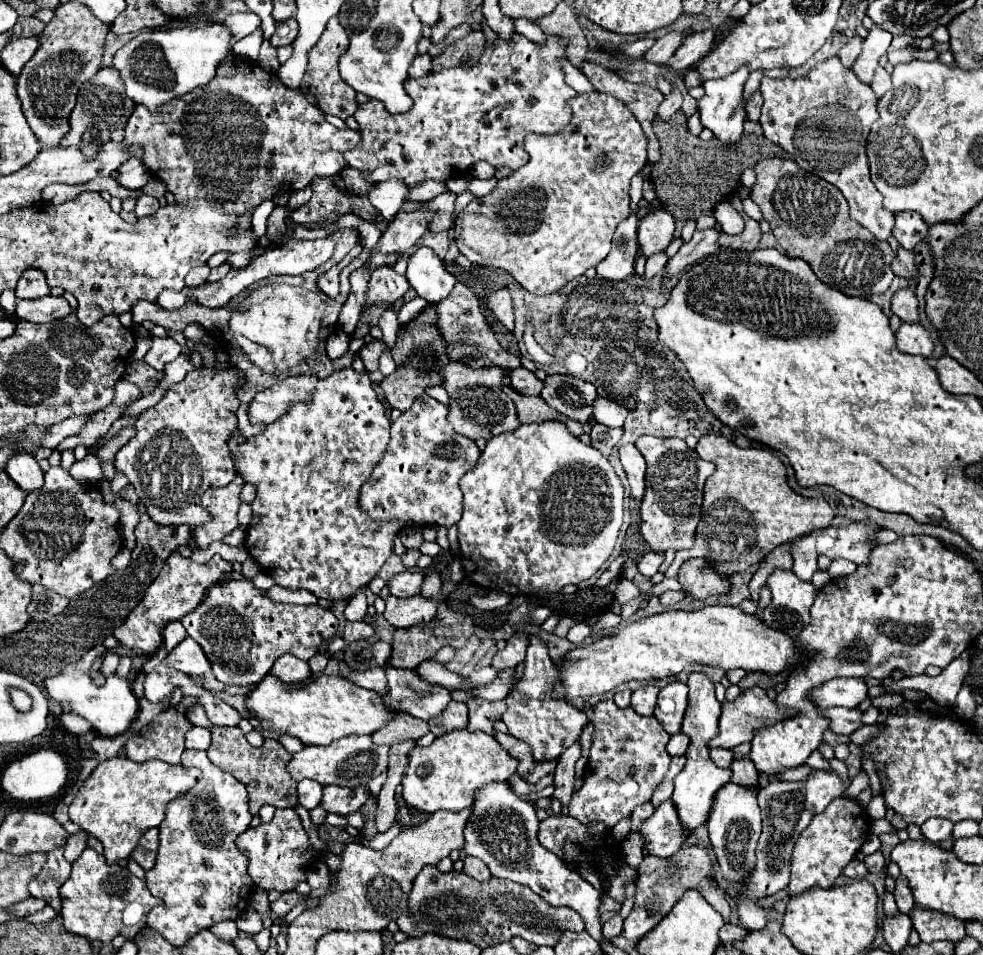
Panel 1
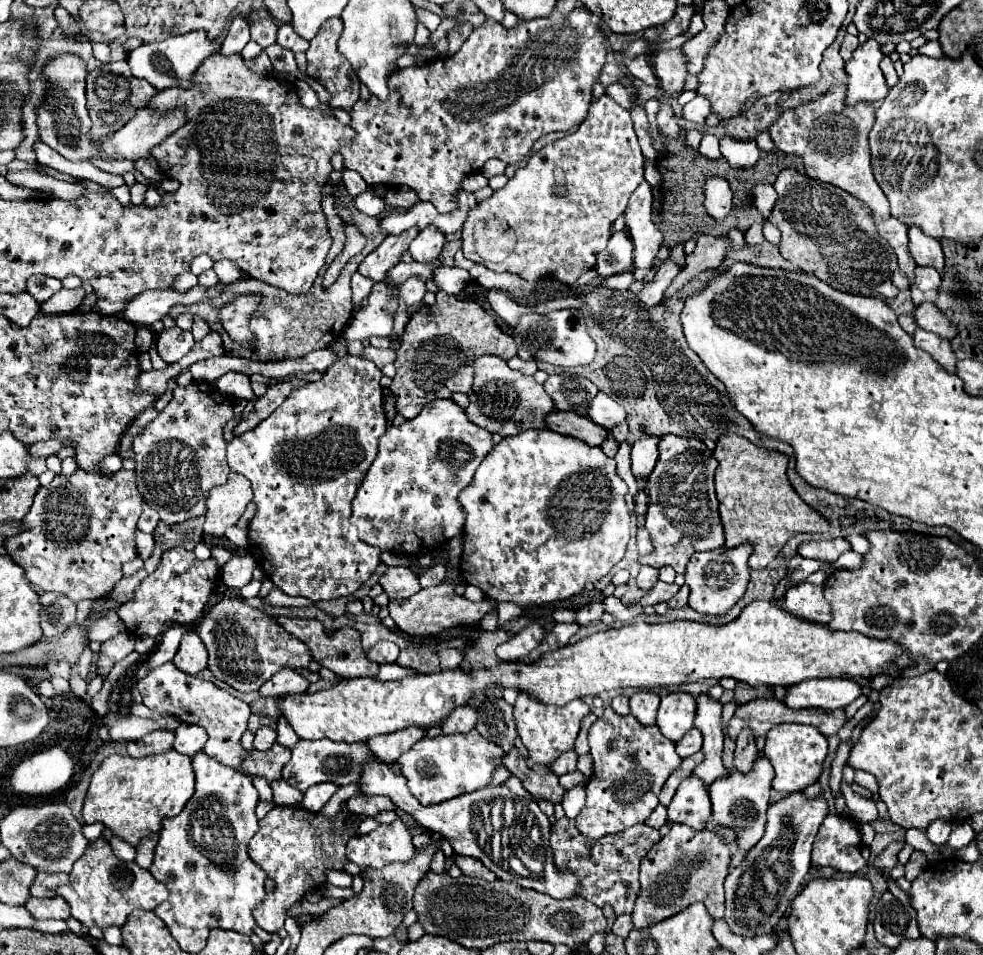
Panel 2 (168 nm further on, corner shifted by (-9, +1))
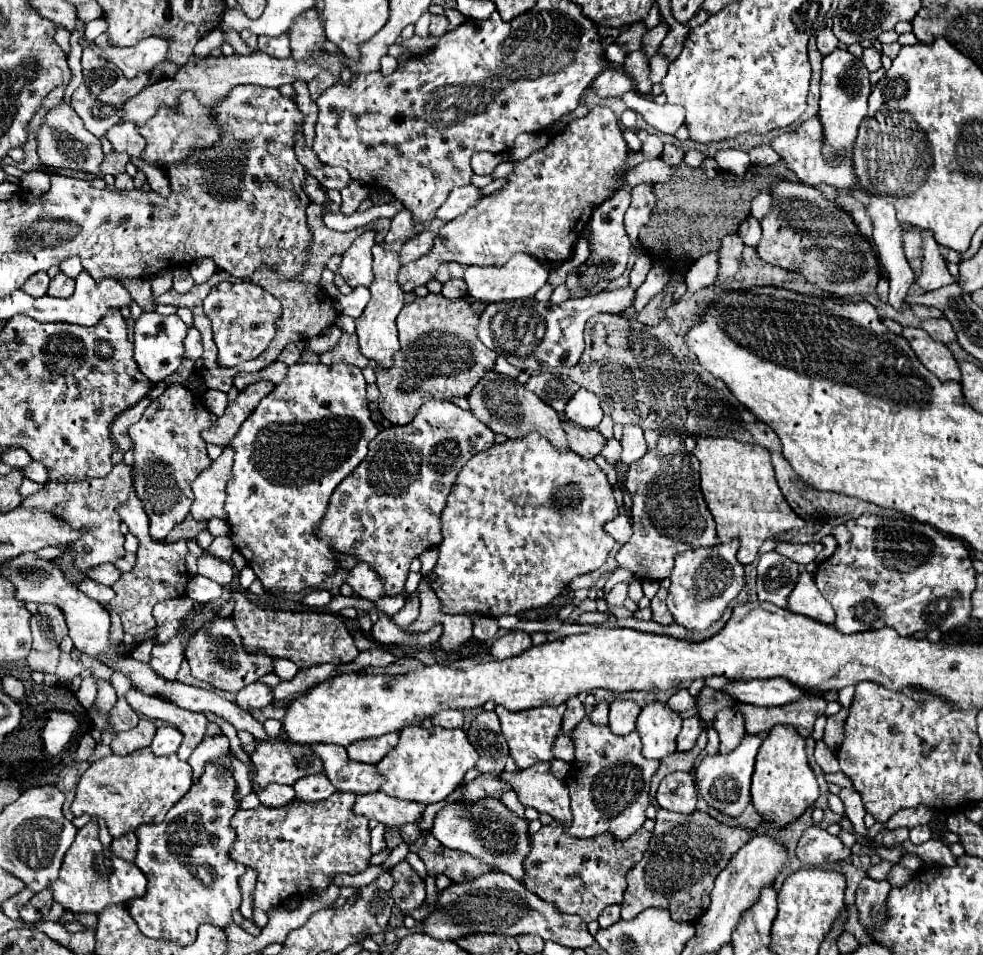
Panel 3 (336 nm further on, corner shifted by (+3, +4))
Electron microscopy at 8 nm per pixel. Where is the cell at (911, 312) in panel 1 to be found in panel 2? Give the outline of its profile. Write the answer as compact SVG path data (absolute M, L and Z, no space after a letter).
M921 303L919 307L915 307L913 317L921 329L933 331L943 339L953 339L957 335L957 329L947 321L947 317L933 303Z

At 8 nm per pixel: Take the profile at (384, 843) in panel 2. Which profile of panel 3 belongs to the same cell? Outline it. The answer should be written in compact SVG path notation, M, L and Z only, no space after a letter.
M401 860L397 866L393 866L391 876L395 880L393 900L401 908L401 912L409 914L409 912L417 910L425 902L423 880L413 872L413 868L407 864L407 860Z

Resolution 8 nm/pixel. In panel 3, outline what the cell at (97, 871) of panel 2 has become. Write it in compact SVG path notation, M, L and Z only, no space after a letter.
M91 820L83 828L79 828L75 842L63 858L59 878L49 888L53 892L53 900L67 910L99 914L105 906L123 904L131 898L143 896L147 890L147 878L133 862L115 856L99 842L99 826L95 820Z

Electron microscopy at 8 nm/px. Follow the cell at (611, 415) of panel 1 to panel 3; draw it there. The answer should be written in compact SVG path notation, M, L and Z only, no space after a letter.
M579 388L575 392L575 396L567 402L563 418L579 428L597 428L601 418L603 418L603 410L599 406L599 398L583 388Z

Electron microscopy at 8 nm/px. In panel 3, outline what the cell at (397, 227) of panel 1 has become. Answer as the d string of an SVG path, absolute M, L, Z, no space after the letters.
M367 230L359 238L355 238L353 244L343 254L343 260L339 264L339 274L351 288L371 286L373 282L373 272L371 272L373 244L375 244L375 232Z

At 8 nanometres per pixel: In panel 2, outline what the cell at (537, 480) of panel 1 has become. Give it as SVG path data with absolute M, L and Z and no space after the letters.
M547 427L505 437L487 453L473 481L459 495L467 511L461 555L463 579L469 585L477 585L485 597L527 607L567 599L581 593L585 583L605 577L623 559L631 537L625 501L629 489L615 467L615 459L607 457L601 447L587 445L577 437L567 437Z

